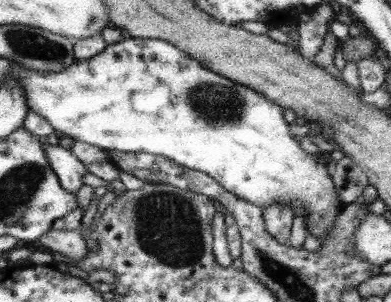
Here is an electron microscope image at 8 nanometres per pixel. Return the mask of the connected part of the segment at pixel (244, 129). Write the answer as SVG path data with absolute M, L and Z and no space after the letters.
M124 38L108 45L100 55L76 60L61 72L38 72L26 68L20 72L20 77L28 109L46 118L54 131L74 141L109 151L165 156L176 164L215 177L228 192L262 209L274 203L290 205L294 212L299 208L306 209L305 228L317 239L331 234L337 216L342 213L344 204L338 198L323 153L308 154L300 142L294 140L279 104L244 84L204 68L194 57L168 41Z

